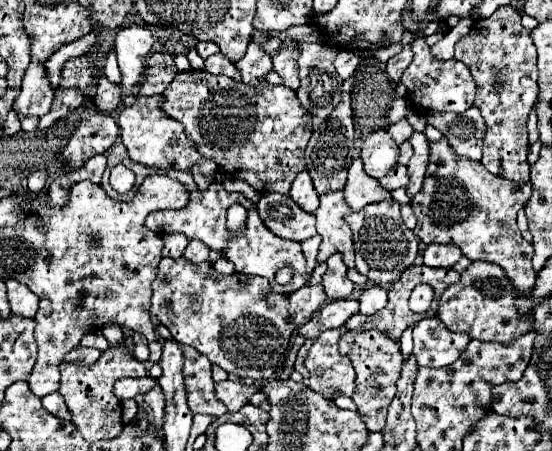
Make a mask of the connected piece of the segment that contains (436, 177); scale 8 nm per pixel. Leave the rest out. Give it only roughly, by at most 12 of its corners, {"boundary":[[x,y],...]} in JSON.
{"boundary":[[430,142],[410,206],[424,244],[498,264],[520,294],[536,272],[510,184]]}

